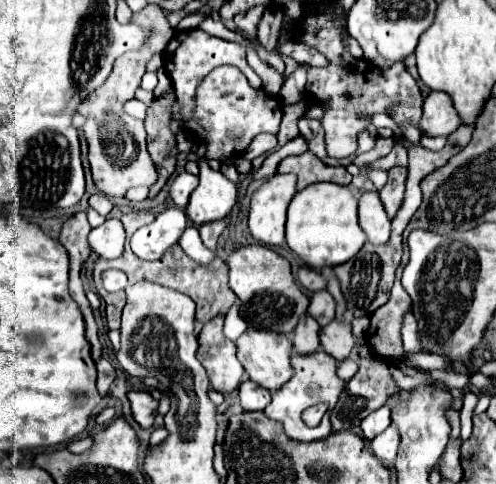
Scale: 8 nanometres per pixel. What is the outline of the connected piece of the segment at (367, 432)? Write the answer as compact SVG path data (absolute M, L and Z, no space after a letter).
M384 405L378 411L370 413L366 419L362 419L360 429L362 429L362 433L364 433L366 439L372 439L374 435L382 433L388 425L390 425L390 407Z

